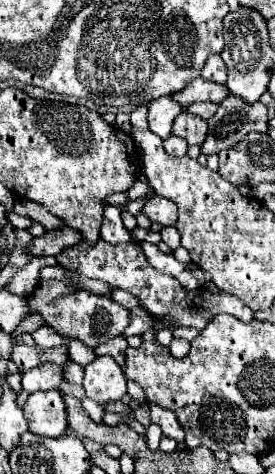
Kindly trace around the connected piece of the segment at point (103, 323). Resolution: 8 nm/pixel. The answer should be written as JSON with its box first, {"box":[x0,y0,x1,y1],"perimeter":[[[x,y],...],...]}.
{"box":[26,280,130,348],"perimeter":[[[38,280],[34,292],[26,298],[28,302],[28,316],[40,314],[44,324],[54,328],[56,334],[64,338],[74,338],[86,344],[88,348],[98,348],[102,342],[108,342],[110,338],[124,332],[124,328],[130,322],[130,312],[122,308],[120,304],[112,302],[108,296],[98,296],[88,290],[66,290],[66,284],[62,280]]]}

